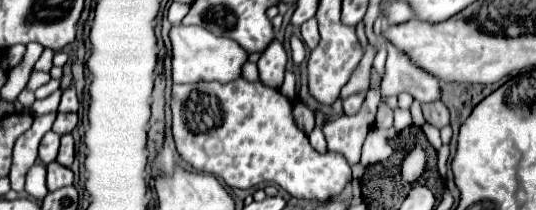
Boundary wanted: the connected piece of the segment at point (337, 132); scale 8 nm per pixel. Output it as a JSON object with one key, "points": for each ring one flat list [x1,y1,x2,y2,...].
{"points":[[374,67,371,68,371,89,368,89,369,99,365,99,361,111,353,117,339,117,323,127,325,139,329,149,339,149,339,153,347,159,347,163,359,161,359,151,363,147,363,141,375,123,375,111,380,101,381,77]]}

